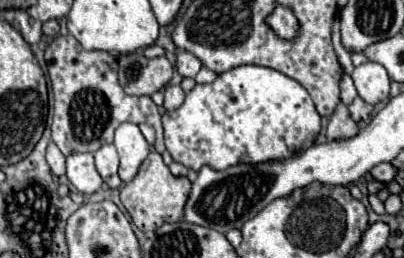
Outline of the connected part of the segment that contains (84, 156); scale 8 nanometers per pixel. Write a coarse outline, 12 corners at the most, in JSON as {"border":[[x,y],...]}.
{"border":[[90,153],[66,159],[66,177],[80,193],[104,183]]}

